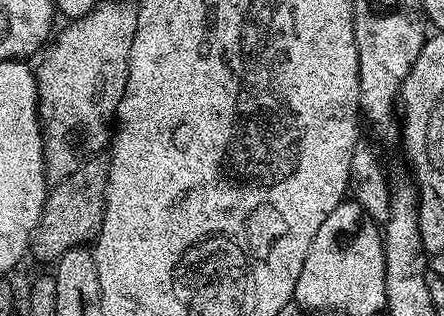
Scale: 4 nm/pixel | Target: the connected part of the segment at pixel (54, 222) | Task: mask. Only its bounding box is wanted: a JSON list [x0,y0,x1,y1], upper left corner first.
[32,154,109,261]

